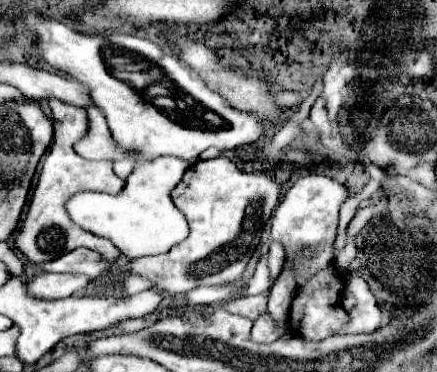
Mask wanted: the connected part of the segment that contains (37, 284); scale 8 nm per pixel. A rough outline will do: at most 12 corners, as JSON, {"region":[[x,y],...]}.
{"region":[[40,273],[26,283],[34,299],[54,301],[86,287],[84,275]]}

